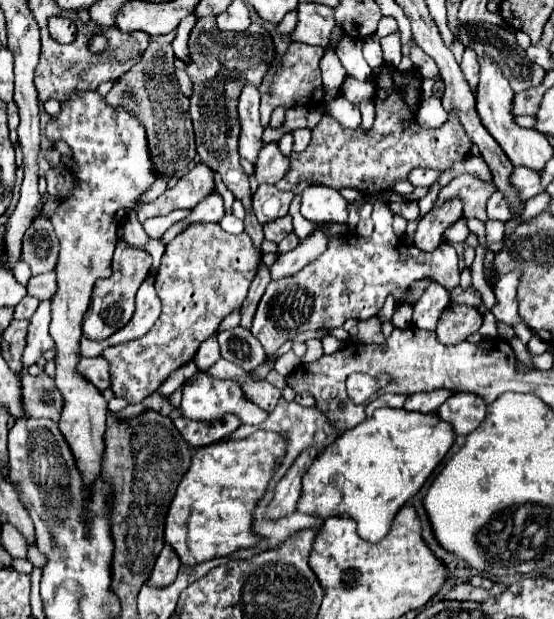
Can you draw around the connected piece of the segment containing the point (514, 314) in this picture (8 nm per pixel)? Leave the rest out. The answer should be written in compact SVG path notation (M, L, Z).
M518 269L506 273L494 287L494 295L496 295L496 305L490 309L492 315L506 323L512 325L516 329L516 335L522 343L528 343L536 334L529 329L522 318L518 314L518 299L516 299L516 289L518 289L518 281L520 281L522 273Z

